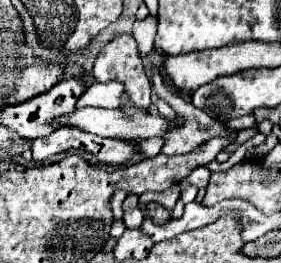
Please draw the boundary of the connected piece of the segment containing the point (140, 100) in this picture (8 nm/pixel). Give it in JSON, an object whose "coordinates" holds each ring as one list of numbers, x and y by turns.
{"coordinates":[[123,33,109,41,97,55,93,75,97,81,121,81,137,107,151,105,151,81,145,75,141,57,137,55,137,43,133,35]]}

